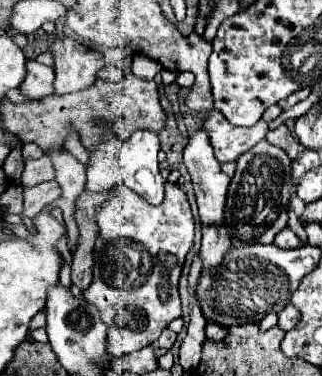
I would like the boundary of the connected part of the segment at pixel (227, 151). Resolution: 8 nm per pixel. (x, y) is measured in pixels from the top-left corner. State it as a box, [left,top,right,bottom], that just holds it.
[200,109,270,163]

